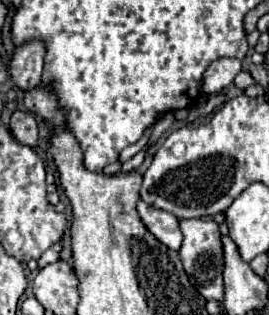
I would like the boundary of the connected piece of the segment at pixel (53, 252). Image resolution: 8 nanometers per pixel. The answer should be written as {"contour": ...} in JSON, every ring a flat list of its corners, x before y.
{"contour":[[57,242,51,248,49,248,43,255,38,259,38,269,42,269,45,265,49,263,54,263,60,258,60,253,62,250,62,242]]}

